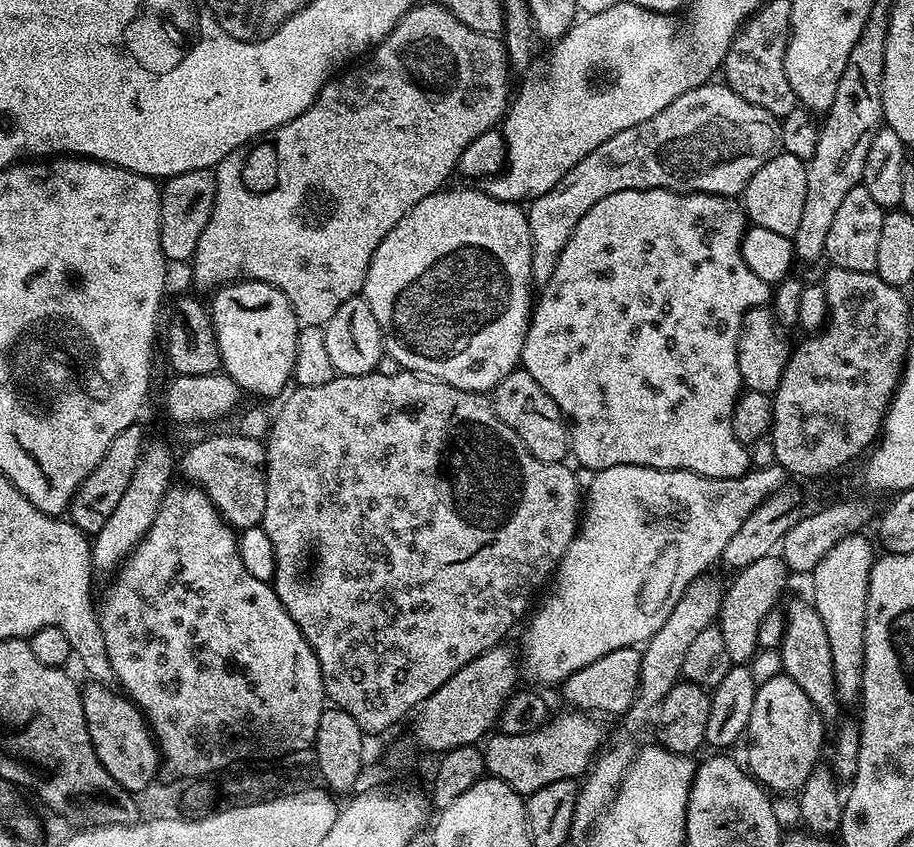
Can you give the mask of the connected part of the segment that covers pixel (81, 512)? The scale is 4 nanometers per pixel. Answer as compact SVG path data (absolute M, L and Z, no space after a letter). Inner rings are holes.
M137 422L126 426L126 430L122 430L122 434L114 438L104 461L84 479L82 486L78 486L71 504L68 505L67 515L85 534L94 534L102 530L102 526L106 526L110 514L114 514L114 509L118 507L118 501L121 500L126 486L130 486L130 478L134 478L134 468L138 466L140 455L146 447L142 425L143 423Z

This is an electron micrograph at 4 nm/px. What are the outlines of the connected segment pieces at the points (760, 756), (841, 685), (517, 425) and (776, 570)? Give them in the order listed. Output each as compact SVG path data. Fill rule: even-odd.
M783 674L770 678L765 684L757 687L754 710L750 710L750 722L746 733L746 741L748 740L747 771L755 776L765 789L773 793L774 791L795 793L803 787L806 778L810 778L817 764L821 763L820 751L824 748L824 727L826 727L824 717L820 715L814 702L810 702L810 698L806 696L806 690L798 686L798 682L794 682Z
M855 534L842 538L840 542L810 573L812 579L812 596L810 603L818 610L818 618L822 618L822 626L826 629L826 639L830 642L830 655L834 666L834 686L836 697L841 705L848 706L861 699L864 687L864 659L866 658L866 598L868 597L868 583L870 570L874 563L872 544L864 534Z
M517 370L506 374L502 382L492 389L490 393L492 408L522 438L526 450L538 458L538 462L550 462L551 464L563 464L570 456L570 424L559 406L530 378L530 374L523 370ZM568 456L568 457L567 457Z
M779 555L758 558L758 562L750 562L750 566L739 569L736 576L723 589L720 598L720 614L718 627L722 630L722 639L726 642L726 650L730 653L733 665L744 666L760 648L758 630L762 618L770 614L779 604L780 595L788 584L790 571Z

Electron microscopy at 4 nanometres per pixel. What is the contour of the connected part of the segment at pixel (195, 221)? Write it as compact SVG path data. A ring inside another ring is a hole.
M210 168L190 170L177 176L167 177L163 181L160 190L160 237L165 260L191 261L194 250L198 246L198 238L202 238L202 230L206 230L206 222L210 222L215 193L216 174Z

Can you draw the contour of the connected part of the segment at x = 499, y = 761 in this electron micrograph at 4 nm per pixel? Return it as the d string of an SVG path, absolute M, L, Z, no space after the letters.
M583 710L564 711L568 712L562 713L561 716L553 715L547 724L543 724L533 732L527 732L521 736L489 735L482 748L487 775L493 780L506 782L506 786L510 786L521 794L533 792L542 786L550 786L550 782L576 780L583 777L588 769L592 767L592 761L596 759L602 745L605 743L604 728L596 721L599 719L595 715Z

